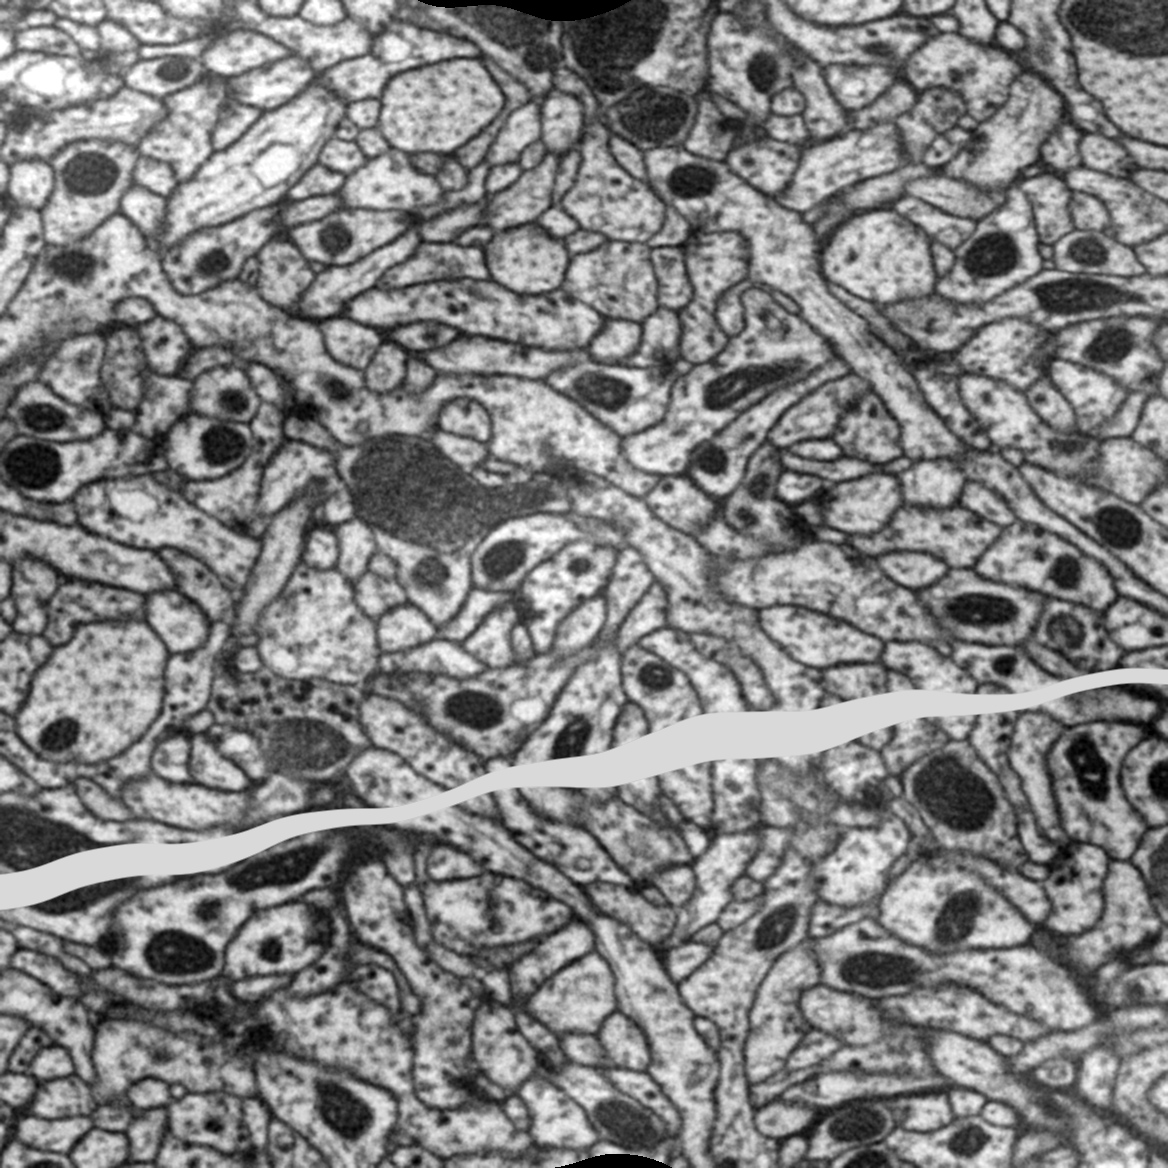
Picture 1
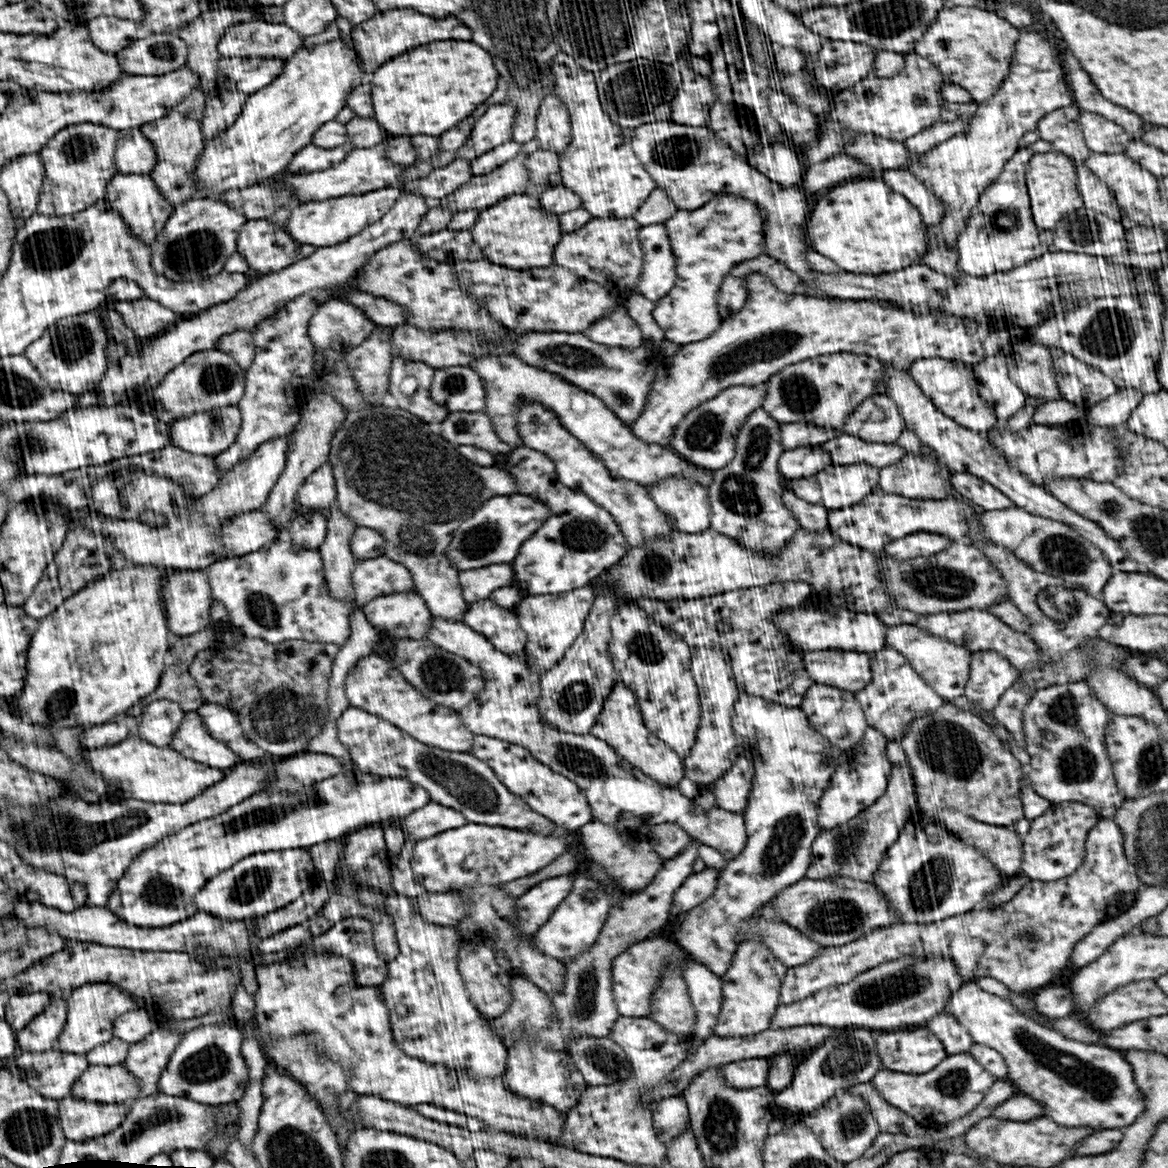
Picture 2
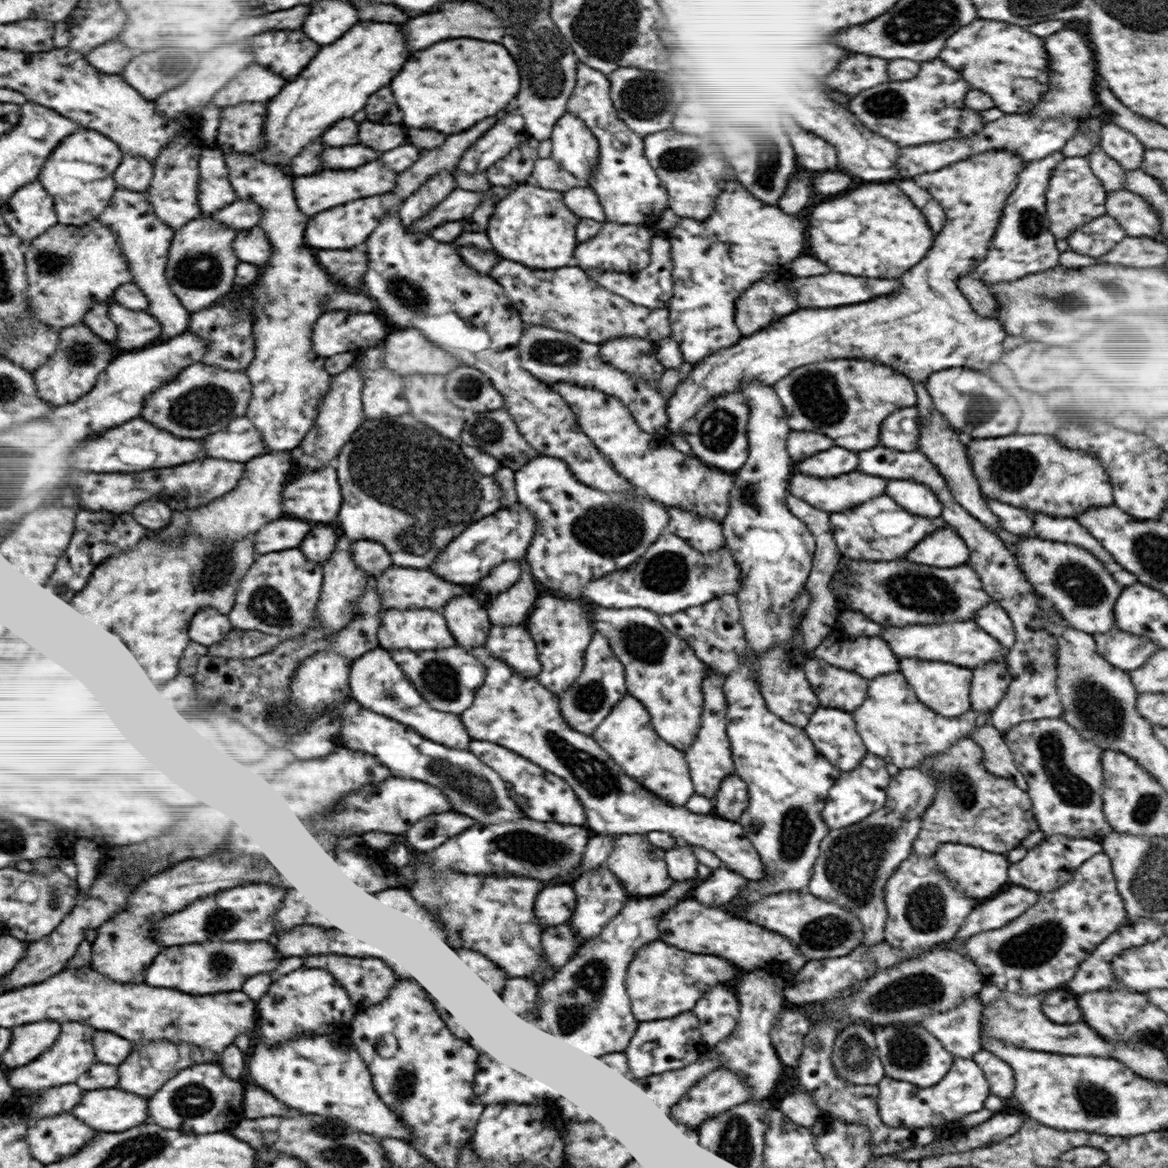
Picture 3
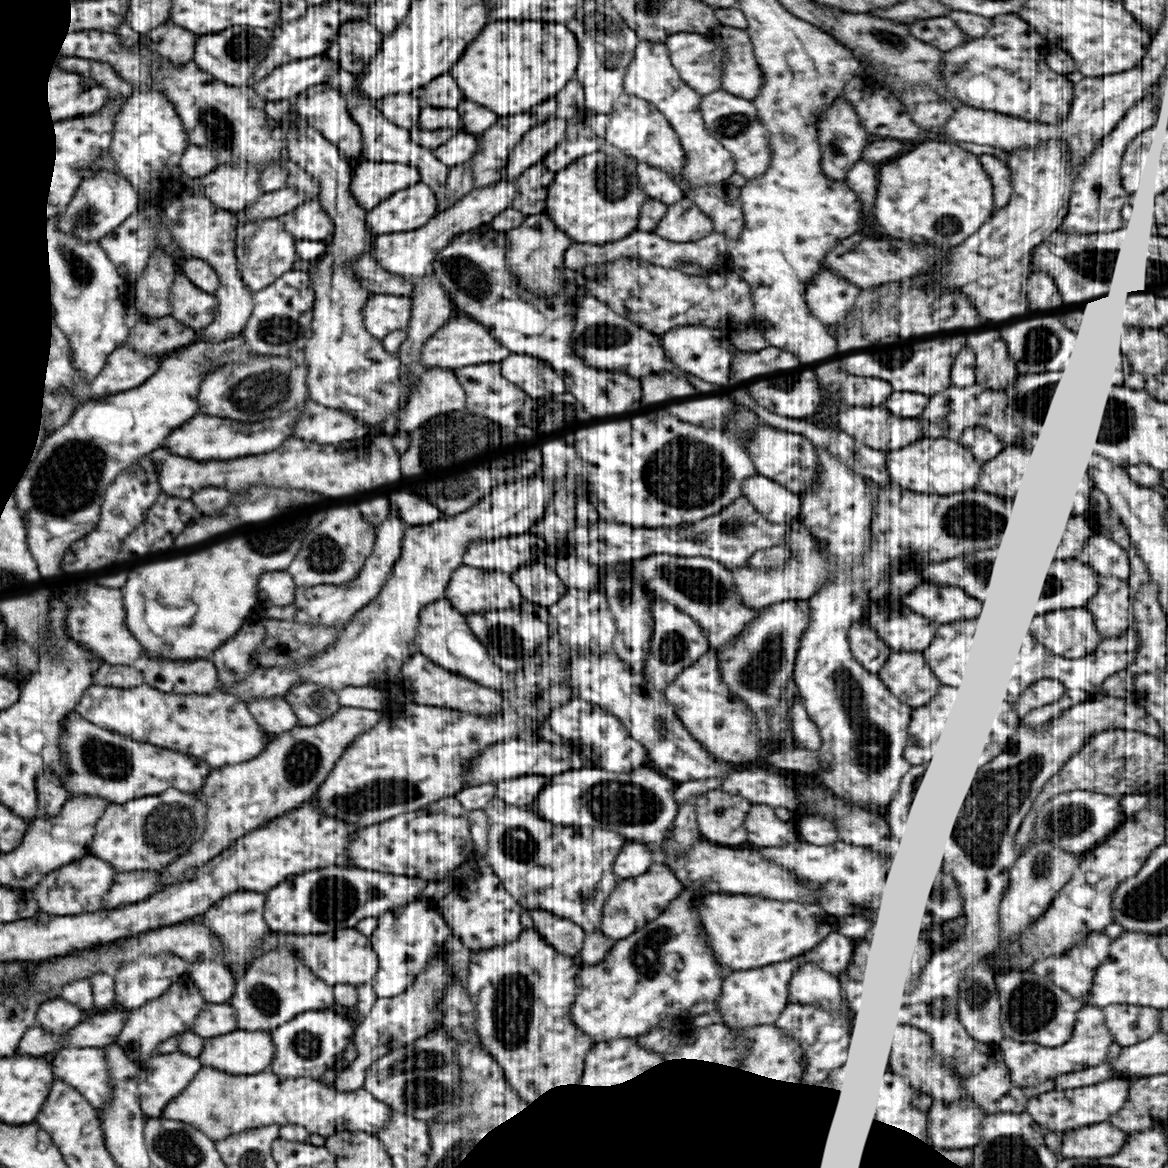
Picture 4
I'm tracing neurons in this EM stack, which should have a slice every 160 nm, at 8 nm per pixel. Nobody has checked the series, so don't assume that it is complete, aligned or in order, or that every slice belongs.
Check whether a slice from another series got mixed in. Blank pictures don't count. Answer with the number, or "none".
none

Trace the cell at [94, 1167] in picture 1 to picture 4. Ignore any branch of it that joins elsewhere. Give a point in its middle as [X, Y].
[241, 1053]

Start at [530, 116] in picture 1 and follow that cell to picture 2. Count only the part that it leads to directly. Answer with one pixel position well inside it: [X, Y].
[495, 128]

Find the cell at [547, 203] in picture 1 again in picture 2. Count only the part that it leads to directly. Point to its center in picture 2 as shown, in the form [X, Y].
[483, 192]

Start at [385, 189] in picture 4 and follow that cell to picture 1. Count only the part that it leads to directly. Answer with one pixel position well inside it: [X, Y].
[390, 182]

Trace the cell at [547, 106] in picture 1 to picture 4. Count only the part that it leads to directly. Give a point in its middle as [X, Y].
[638, 129]

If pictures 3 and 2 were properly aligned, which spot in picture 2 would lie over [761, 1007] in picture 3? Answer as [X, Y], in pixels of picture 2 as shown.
[752, 999]

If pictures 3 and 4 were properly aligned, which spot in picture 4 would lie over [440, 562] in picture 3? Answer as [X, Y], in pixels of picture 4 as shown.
[501, 511]

